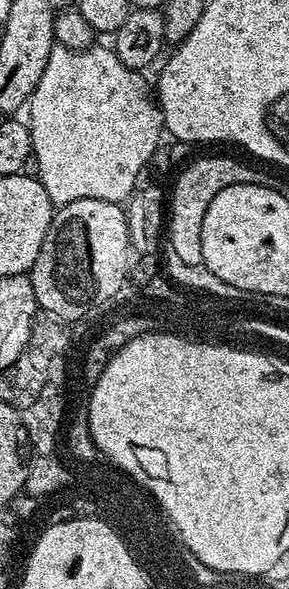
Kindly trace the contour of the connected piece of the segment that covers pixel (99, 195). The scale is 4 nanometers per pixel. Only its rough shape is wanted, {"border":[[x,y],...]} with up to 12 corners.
{"border":[[55,44],[28,102],[53,206],[125,202],[159,106],[113,48]]}

